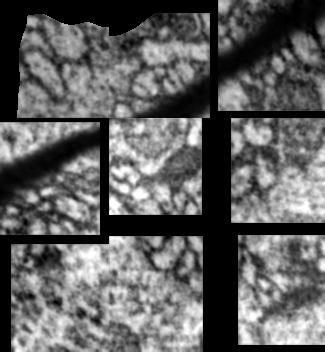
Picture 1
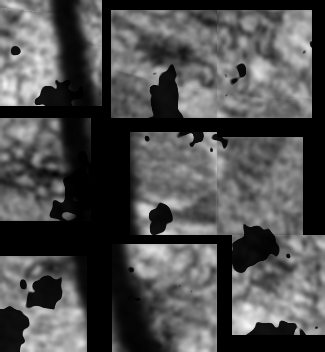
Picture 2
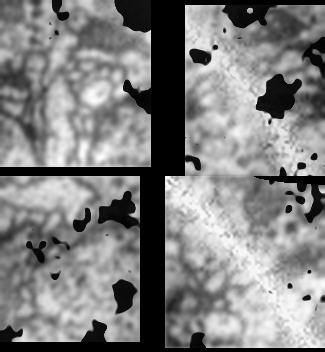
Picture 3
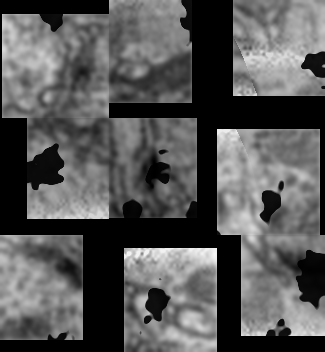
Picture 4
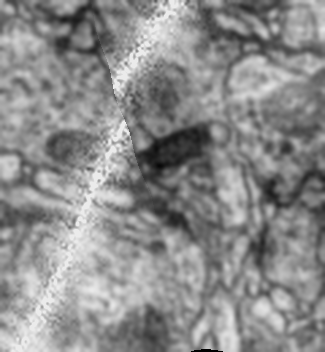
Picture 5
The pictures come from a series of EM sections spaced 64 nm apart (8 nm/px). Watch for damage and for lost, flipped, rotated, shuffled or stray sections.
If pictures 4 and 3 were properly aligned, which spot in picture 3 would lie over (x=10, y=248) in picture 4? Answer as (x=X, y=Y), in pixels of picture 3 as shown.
(x=208, y=109)

